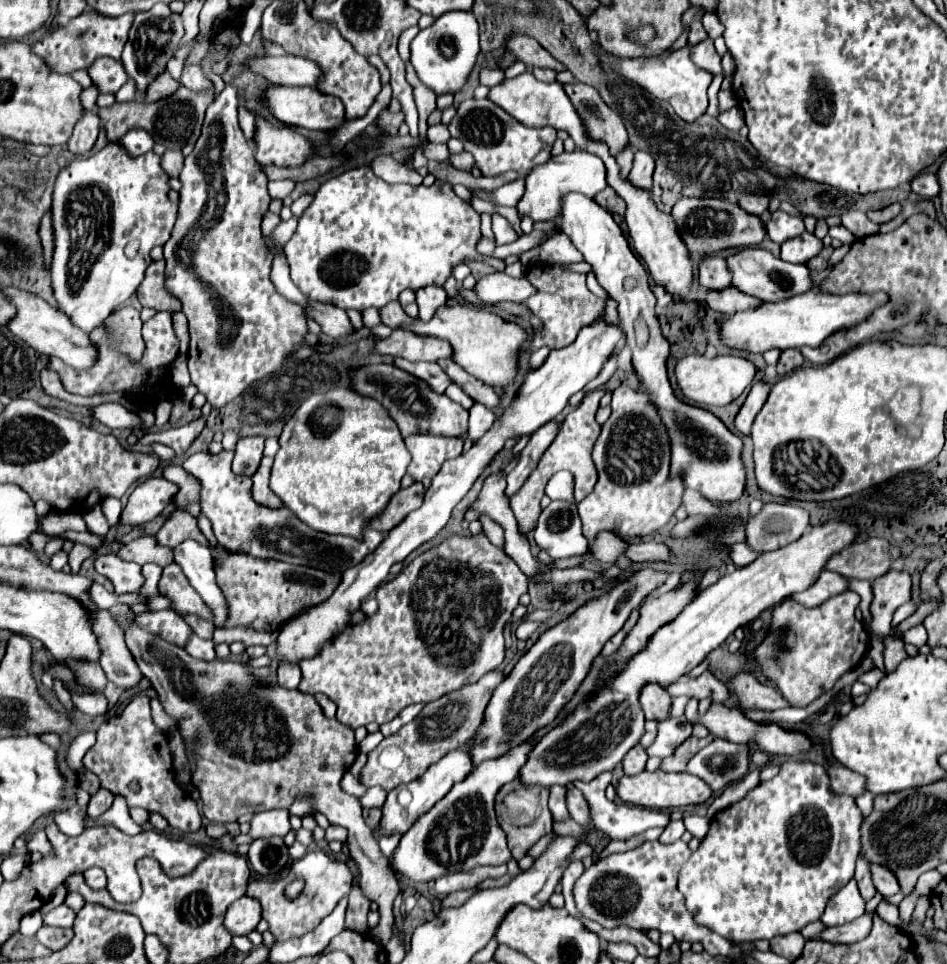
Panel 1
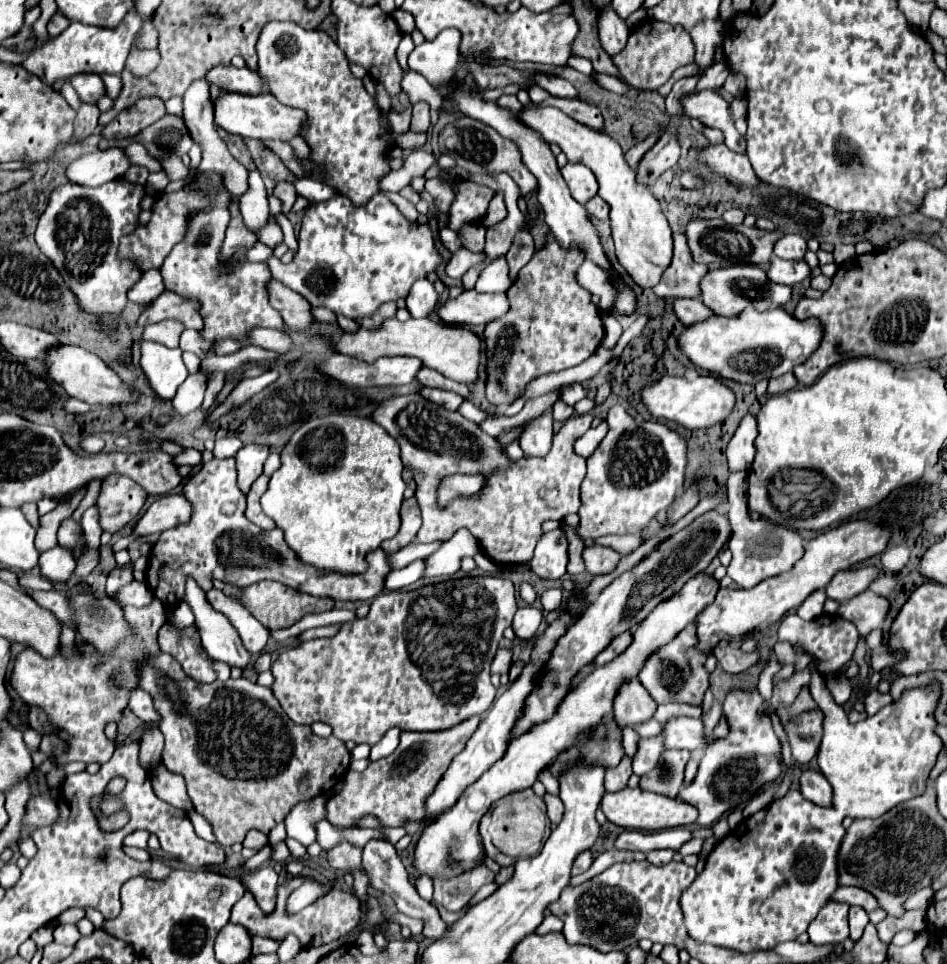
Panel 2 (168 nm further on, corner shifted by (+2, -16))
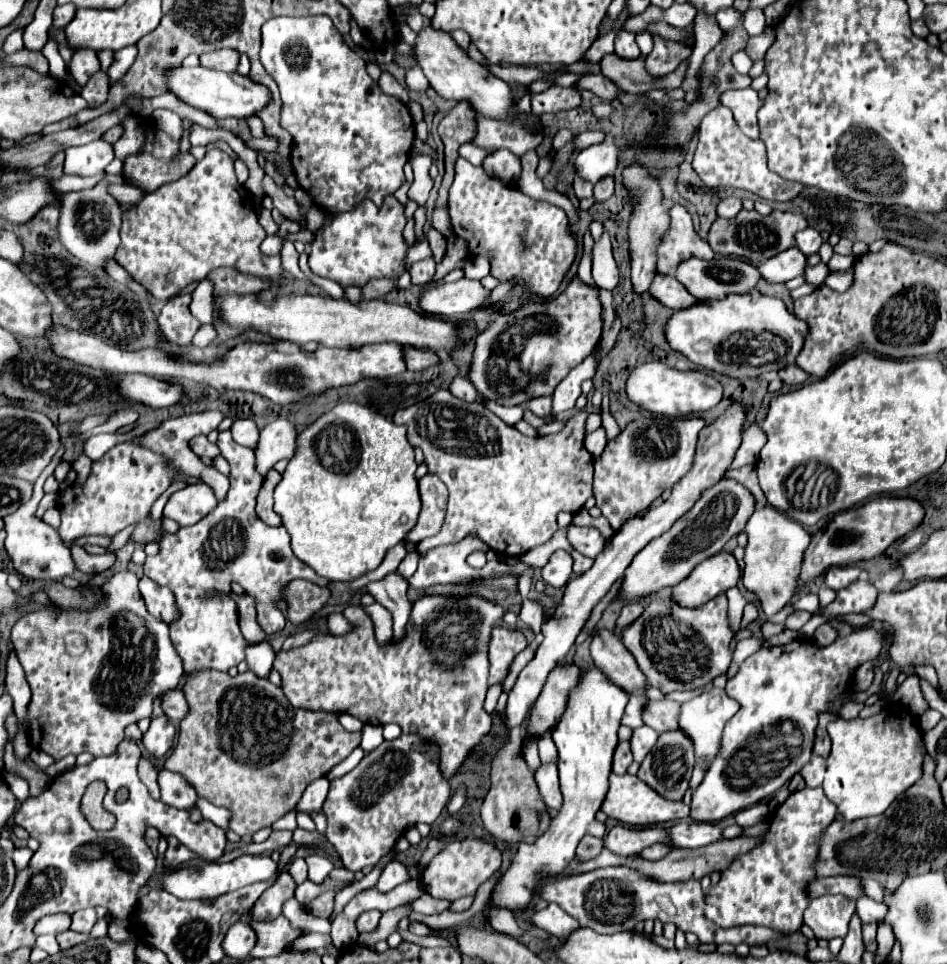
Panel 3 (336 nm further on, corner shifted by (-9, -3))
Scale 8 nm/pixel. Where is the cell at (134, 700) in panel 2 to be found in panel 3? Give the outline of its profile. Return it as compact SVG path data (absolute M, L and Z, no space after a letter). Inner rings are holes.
M172 689L172 691L164 693L160 699L162 699L162 709L164 709L164 713L166 713L174 723L180 723L180 721L188 715L188 703L186 703L186 697L184 697L182 691Z

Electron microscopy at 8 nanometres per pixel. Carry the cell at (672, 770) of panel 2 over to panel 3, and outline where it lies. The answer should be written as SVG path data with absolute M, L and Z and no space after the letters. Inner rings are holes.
M666 731L658 737L652 751L644 757L638 769L638 779L642 779L648 787L652 787L660 797L668 801L682 801L688 781L694 769L694 757L692 757L692 743L688 743L688 737L680 731Z

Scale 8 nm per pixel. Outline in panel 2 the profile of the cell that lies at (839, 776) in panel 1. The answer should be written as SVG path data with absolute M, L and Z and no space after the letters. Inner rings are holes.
M805 770L801 776L801 792L807 800L821 806L833 806L833 788L821 772Z

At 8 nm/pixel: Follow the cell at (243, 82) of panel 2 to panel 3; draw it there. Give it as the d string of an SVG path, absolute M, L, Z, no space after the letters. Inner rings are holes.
M220 49L220 51L212 51L212 53L204 53L200 55L200 65L206 69L214 69L214 71L224 71L224 73L234 73L236 65L238 65L238 51L232 49Z

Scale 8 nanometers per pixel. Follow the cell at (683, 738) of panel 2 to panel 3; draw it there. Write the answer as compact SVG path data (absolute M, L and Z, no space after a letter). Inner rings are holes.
M648 701L642 711L644 725L652 727L658 733L664 731L676 731L676 711L680 709L680 703L676 701Z

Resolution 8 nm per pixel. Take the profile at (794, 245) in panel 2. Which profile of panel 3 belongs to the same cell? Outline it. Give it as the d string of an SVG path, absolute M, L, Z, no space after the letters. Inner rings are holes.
M808 227L808 229L804 229L804 231L800 231L800 233L796 235L796 247L798 247L804 255L818 253L820 245L822 245L822 237L820 237L820 233L818 233L816 229L812 229L812 227Z

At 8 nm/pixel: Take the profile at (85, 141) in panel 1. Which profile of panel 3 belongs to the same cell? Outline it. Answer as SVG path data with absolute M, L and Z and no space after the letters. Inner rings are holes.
M96 71L88 83L82 87L82 97L88 101L90 107L98 107L106 101L108 97L108 87L110 87L110 79L106 75L106 71Z

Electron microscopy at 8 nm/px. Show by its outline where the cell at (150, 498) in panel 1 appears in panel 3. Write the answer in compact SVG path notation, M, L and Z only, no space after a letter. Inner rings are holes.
M198 481L198 483L190 483L188 487L184 487L182 491L174 493L168 499L164 507L164 517L174 519L178 525L186 527L186 525L198 523L216 505L218 505L218 499L214 497L214 491L206 483Z

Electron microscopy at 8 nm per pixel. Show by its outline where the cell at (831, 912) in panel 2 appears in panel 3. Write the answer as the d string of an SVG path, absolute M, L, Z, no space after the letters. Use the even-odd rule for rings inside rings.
M824 895L810 901L804 911L804 925L808 925L818 939L844 937L848 933L850 917L856 901L844 895Z

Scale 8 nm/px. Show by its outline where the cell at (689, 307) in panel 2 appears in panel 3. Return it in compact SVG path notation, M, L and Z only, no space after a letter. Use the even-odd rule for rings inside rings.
M658 271L654 273L654 279L648 287L648 295L672 311L692 307L692 303L696 303L696 299L692 299L692 295L688 295L688 291L684 291L684 287L676 283L676 279Z

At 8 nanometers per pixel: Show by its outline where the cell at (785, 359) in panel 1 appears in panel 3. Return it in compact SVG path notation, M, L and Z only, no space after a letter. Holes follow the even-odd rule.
M796 365L782 367L782 369L778 371L778 377L782 379L782 383L786 383L786 385L792 385L792 387L804 385L804 383L810 379L810 375L808 375L806 371L802 371L800 367L796 367Z

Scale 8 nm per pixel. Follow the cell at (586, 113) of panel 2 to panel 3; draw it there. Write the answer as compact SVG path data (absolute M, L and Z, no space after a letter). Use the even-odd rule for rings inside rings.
M550 87L548 91L532 95L532 113L558 113L564 109L574 109L580 103L582 97L574 87Z

